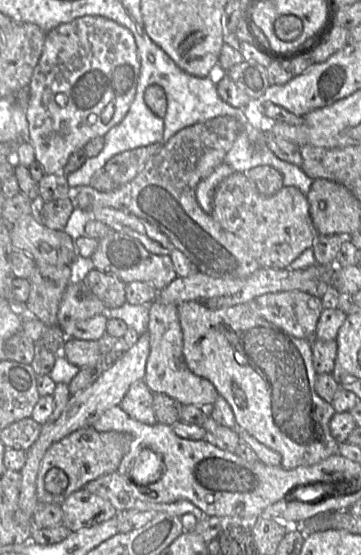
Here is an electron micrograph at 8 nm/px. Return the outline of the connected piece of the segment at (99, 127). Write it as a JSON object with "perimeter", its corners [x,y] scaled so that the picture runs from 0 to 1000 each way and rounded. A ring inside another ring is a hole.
{"perimeter":[[[233,29],[213,32],[191,41],[169,43],[127,59],[114,103],[91,128],[86,146],[80,150],[83,177],[75,196],[69,200],[78,220],[78,254],[94,265],[100,290],[116,297],[125,314],[172,312],[199,276],[233,267],[233,263],[258,249],[288,247],[310,229],[341,216],[374,175],[385,132],[388,106],[366,59],[352,50],[310,36],[277,29]],[[302,186],[316,187],[316,205],[296,222],[288,222],[280,214],[280,205]]]}

